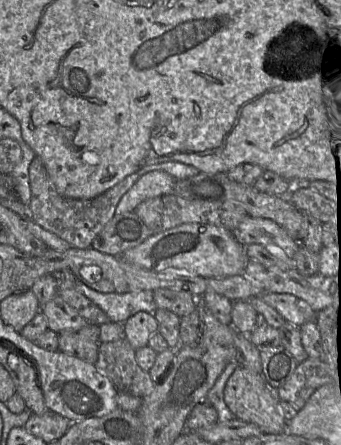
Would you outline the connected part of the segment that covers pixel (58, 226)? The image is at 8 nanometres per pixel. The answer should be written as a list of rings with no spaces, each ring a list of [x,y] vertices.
[[[36,156],[29,166],[31,199],[27,207],[27,216],[45,230],[68,242],[71,248],[88,248],[104,225],[115,215],[115,209],[121,197],[138,179],[138,174],[130,174],[95,198],[87,200],[70,199],[61,196],[56,191],[42,161]]]

